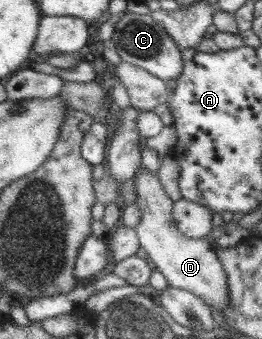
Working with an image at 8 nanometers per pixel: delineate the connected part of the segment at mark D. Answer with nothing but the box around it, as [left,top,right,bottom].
[134,163,229,314]

